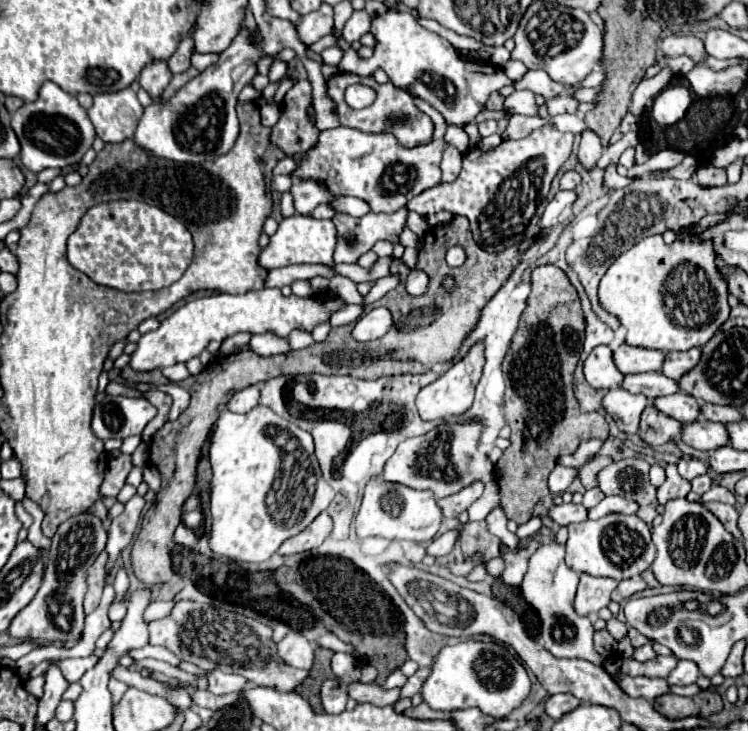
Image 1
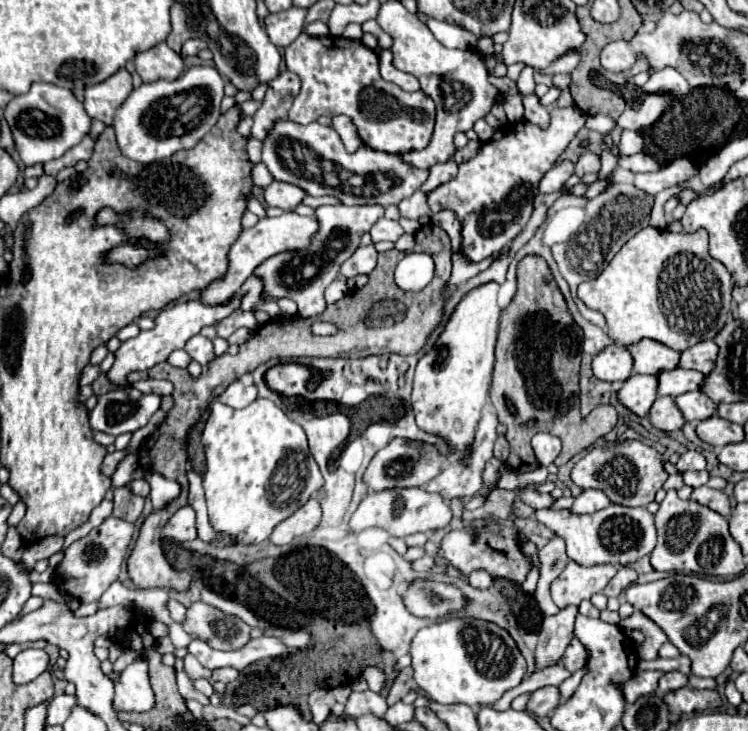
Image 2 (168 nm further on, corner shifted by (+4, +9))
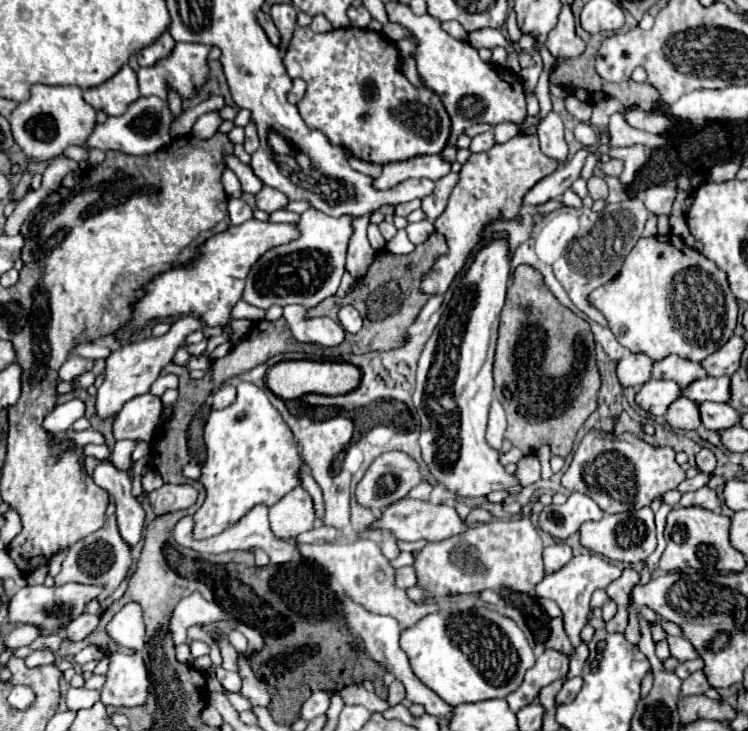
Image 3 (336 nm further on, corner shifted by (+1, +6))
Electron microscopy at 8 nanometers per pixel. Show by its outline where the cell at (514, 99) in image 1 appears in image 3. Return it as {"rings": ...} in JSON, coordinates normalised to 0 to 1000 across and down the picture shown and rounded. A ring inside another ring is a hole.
{"rings":[[[737,152],[723,168],[721,168],[721,196],[723,196],[723,207],[737,215],[737,218],[745,218],[747,226],[753,226],[758,220],[758,212],[761,212],[761,201],[753,190],[753,168],[750,168],[750,160]]]}

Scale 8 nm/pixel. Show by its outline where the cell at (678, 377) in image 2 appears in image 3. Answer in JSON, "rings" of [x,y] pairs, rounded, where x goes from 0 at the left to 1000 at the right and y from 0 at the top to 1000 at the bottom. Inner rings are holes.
{"rings":[[[943,516],[913,532],[913,540],[926,549],[964,549],[975,551],[977,546],[977,518],[969,516]]]}

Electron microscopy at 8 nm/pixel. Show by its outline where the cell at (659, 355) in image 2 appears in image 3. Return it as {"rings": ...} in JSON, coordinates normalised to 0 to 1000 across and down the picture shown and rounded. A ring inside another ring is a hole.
{"rings":[[[902,486],[886,494],[878,494],[873,502],[873,518],[894,518],[910,529],[918,529],[924,527],[924,521],[932,521],[940,516],[945,516],[945,508],[934,497],[926,497]]]}

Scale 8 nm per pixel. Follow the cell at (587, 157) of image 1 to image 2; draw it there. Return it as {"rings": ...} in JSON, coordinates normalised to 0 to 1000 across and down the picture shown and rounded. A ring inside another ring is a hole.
{"rings":[[[781,205],[773,216],[773,222],[767,224],[767,238],[775,244],[786,235],[799,235],[799,233],[802,233],[802,216],[799,216],[799,211],[794,211],[789,205]]]}

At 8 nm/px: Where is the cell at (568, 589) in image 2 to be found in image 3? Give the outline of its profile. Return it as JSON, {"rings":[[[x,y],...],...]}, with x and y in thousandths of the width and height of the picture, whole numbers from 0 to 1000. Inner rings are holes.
{"rings":[[[777,756],[777,759],[769,759],[747,781],[729,784],[726,792],[721,795],[721,800],[715,800],[715,814],[737,819],[750,830],[754,859],[758,860],[758,869],[761,869],[763,880],[771,885],[777,880],[774,877],[774,863],[779,860],[785,851],[785,839],[790,836],[787,833],[790,811],[795,806],[811,806],[811,800],[817,795],[822,795],[828,787],[830,787],[830,778],[825,773],[803,765],[803,759],[798,759],[798,756]]]}

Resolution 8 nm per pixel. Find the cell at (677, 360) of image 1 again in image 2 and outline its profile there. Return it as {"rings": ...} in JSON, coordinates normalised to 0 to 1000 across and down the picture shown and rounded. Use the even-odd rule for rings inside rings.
{"rings":[[[952,465],[933,468],[930,473],[922,473],[920,479],[909,482],[909,503],[922,503],[947,512],[955,503],[957,484],[960,484],[960,473]]]}

